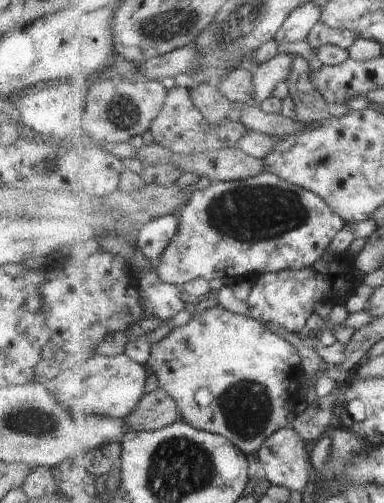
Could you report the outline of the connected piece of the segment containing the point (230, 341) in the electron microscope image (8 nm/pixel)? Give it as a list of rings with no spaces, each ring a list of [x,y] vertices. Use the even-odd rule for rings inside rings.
[[[221,304],[207,309],[204,312],[191,315],[191,320],[184,326],[177,326],[171,330],[171,332],[163,338],[160,342],[152,344],[152,354],[145,365],[148,376],[154,374],[158,388],[167,392],[167,395],[171,399],[177,402],[179,411],[181,412],[182,419],[188,422],[189,425],[196,426],[197,429],[205,430],[214,434],[221,434],[223,437],[229,438],[245,455],[250,457],[256,457],[258,451],[263,447],[265,440],[268,439],[269,435],[273,435],[277,430],[281,428],[291,428],[292,423],[298,416],[297,404],[301,403],[301,397],[298,395],[298,390],[301,388],[301,375],[304,373],[302,368],[302,357],[299,355],[297,348],[293,347],[289,341],[279,337],[270,331],[269,328],[265,327],[261,322],[257,320],[249,319],[242,314],[233,313],[227,311]],[[206,388],[213,395],[213,401],[207,406],[201,406],[195,401],[195,393],[199,389]]]

